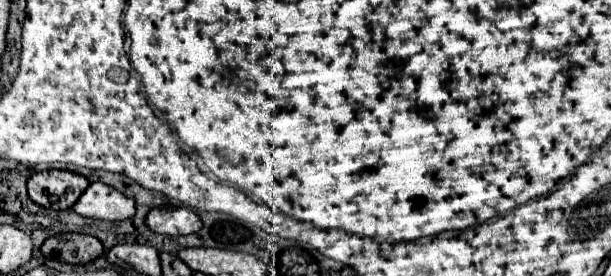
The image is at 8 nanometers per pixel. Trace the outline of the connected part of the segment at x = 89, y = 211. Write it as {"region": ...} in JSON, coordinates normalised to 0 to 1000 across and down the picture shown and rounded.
{"region":[[[151,659],[118,754],[131,783],[180,804],[216,790],[223,768],[216,717],[196,703],[193,688],[170,659]]]}

